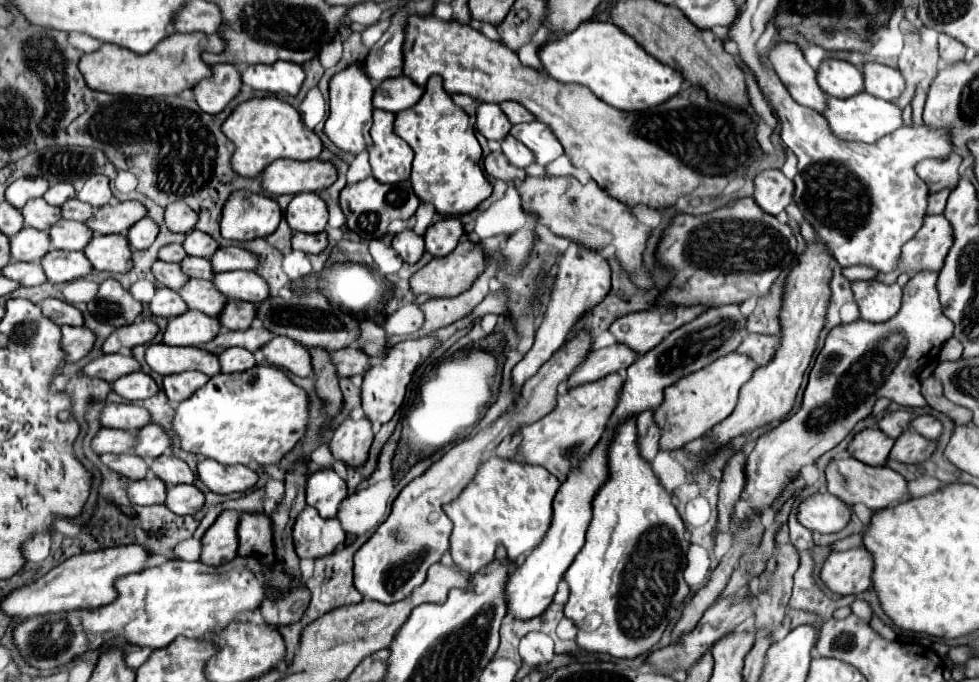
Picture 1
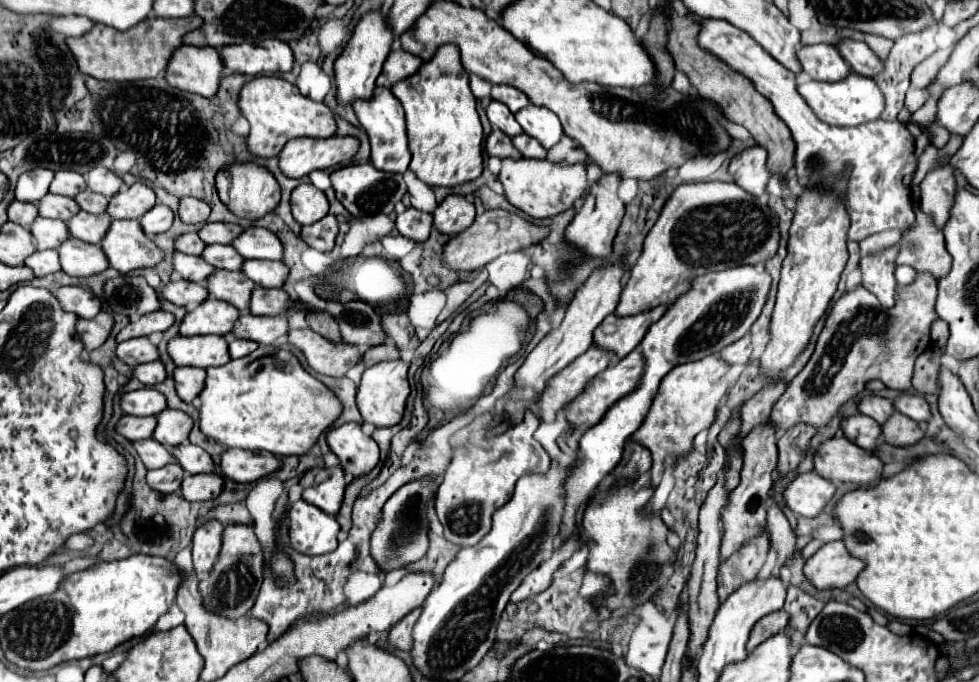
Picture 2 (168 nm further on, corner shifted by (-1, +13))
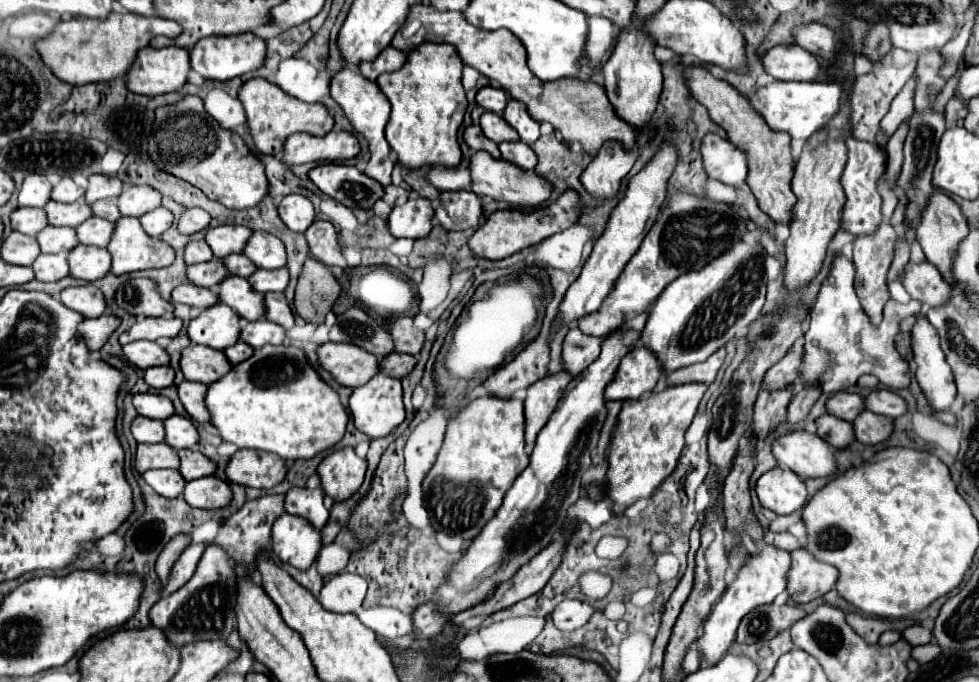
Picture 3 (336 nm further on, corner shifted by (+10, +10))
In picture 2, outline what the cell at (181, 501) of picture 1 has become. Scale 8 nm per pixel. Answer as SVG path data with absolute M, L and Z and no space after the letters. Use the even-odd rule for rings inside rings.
M216 473L212 475L186 475L182 479L178 495L186 501L208 501L214 499L222 491L224 479Z

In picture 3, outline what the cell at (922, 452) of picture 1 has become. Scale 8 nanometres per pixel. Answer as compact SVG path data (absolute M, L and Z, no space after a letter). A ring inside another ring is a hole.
M869 410L861 412L859 418L855 418L853 434L863 444L879 444L885 442L893 432L893 420L873 414Z

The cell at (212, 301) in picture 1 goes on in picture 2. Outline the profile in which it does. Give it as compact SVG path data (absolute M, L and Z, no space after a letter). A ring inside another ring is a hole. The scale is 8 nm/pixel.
M216 269L206 279L206 289L210 297L234 305L240 311L240 315L248 313L248 303L250 303L250 293L254 289L254 283L250 283L250 279L242 275L242 271Z

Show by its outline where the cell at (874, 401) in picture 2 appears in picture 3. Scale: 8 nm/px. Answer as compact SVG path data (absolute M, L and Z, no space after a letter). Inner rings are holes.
M837 392L825 400L827 414L833 414L841 420L853 422L859 412L865 410L863 398L859 394L849 394L849 392Z

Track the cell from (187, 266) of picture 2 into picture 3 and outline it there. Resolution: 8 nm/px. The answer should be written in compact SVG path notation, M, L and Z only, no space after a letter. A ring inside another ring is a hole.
M209 260L203 264L195 264L187 268L187 276L195 286L203 286L203 288L215 288L219 282L223 282L223 278L227 278L227 266L223 266L221 260Z

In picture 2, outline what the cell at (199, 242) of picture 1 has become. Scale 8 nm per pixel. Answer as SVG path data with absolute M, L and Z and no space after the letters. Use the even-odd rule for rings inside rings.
M204 223L198 229L198 237L206 241L206 245L212 245L212 243L230 245L240 233L242 233L242 227L234 223Z

